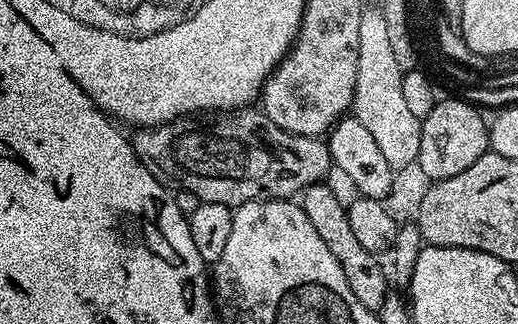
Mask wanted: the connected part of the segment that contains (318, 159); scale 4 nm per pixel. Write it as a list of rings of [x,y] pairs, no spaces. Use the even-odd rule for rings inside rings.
[[[254,109],[181,117],[172,123],[163,123],[161,127],[137,130],[130,142],[136,156],[144,161],[146,169],[150,169],[159,183],[172,189],[195,193],[201,203],[217,203],[235,209],[250,201],[291,200],[310,185],[326,179],[333,161],[323,138],[286,133],[284,129],[278,129],[274,121],[266,118],[263,110],[252,110]]]

